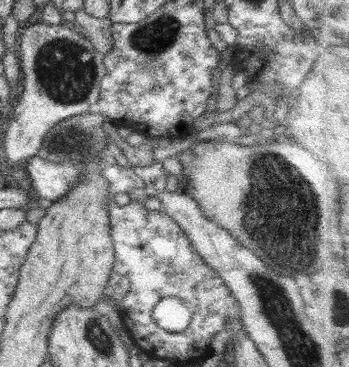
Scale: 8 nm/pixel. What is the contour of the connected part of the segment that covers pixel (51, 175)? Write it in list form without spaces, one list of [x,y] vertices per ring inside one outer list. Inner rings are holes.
[[[33,156],[23,162],[23,167],[31,179],[31,188],[37,192],[38,198],[57,202],[69,194],[69,190],[81,182],[81,171],[75,163],[56,164]]]

